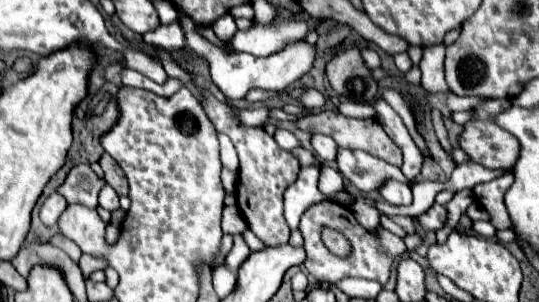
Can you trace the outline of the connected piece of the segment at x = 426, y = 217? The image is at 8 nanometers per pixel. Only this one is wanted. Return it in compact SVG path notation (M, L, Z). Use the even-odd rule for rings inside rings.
M433 204L425 214L419 216L419 224L425 230L439 230L445 222L447 222L447 210L445 206L439 206L439 204Z

